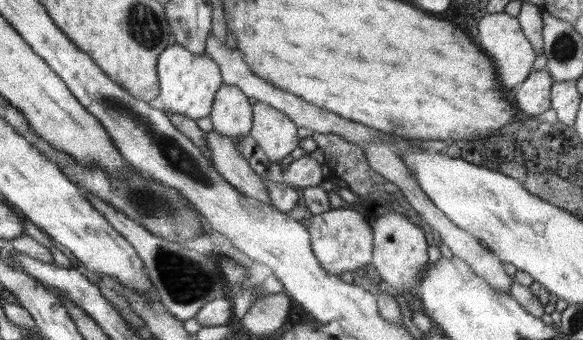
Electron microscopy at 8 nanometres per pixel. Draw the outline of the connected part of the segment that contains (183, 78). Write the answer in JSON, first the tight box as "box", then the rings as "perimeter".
{"box":[149,43,223,121],"perimeter":[[[178,43],[166,46],[158,55],[157,75],[160,92],[149,104],[163,113],[184,115],[194,121],[209,115],[214,96],[223,84],[218,65],[206,52],[204,55],[194,55]]]}

